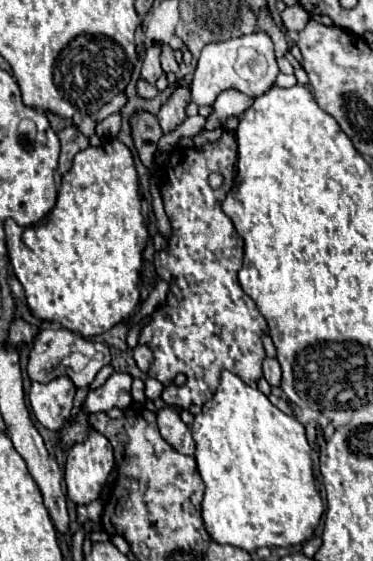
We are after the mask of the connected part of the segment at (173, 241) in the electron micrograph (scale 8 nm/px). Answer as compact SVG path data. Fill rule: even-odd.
M225 129L219 141L203 145L199 149L177 147L167 161L167 181L163 185L163 203L165 203L165 213L173 227L173 235L169 239L169 249L155 255L155 269L161 279L171 281L171 291L165 303L161 303L159 309L153 313L151 323L147 323L141 329L139 343L147 345L153 351L153 363L147 375L159 379L165 385L161 399L165 401L165 405L171 405L177 409L189 409L191 405L201 407L205 401L209 401L219 387L223 371L235 373L239 379L243 379L251 387L257 387L257 379L263 377L261 361L265 359L265 351L261 345L261 337L267 333L267 321L257 311L255 301L243 293L237 281L237 273L243 263L243 241L237 235L233 221L221 211L221 201L233 187L235 157L237 157L235 133ZM213 171L221 173L225 179L221 189L211 189L207 183L207 177ZM177 373L187 375L187 383L183 387L173 385L173 377Z

